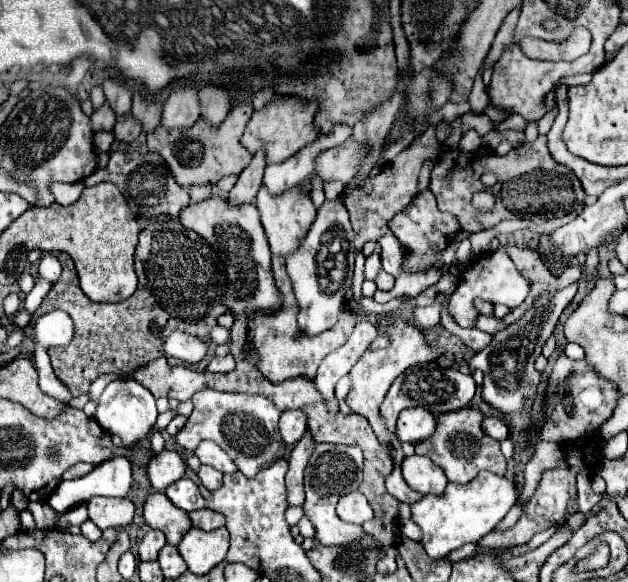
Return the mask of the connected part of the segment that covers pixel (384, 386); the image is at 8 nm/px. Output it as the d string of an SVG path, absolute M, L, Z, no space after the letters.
M388 346L388 348L384 348L384 350L366 352L366 354L360 358L360 362L358 362L358 364L350 370L350 374L348 374L350 380L352 380L352 384L350 384L350 390L348 390L346 398L344 398L344 402L352 408L352 412L362 414L362 416L370 422L370 426L372 426L372 430L376 432L378 440L388 446L388 450L390 450L390 454L392 454L392 458L394 458L394 464L396 464L396 460L400 460L400 464L402 464L404 454L402 454L402 448L400 448L400 440L398 440L396 436L392 436L392 434L384 428L384 424L382 424L382 420L380 420L380 404L382 404L382 400L384 400L388 388L392 386L392 382L394 382L404 370L408 370L408 368L412 368L412 366L416 366L416 364L434 360L434 358L438 358L438 356L440 356L440 352L438 352L434 346L432 346L432 348L390 348L390 346Z

